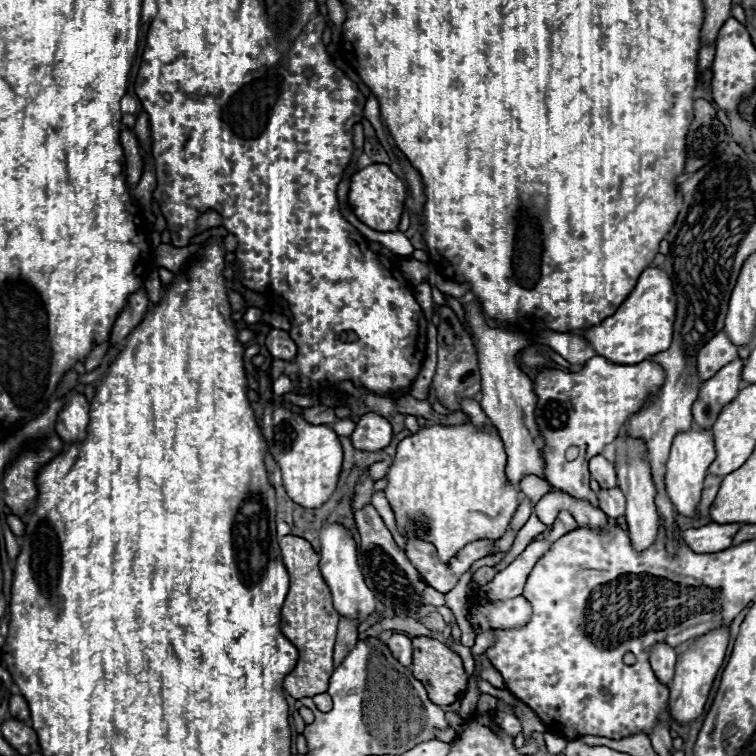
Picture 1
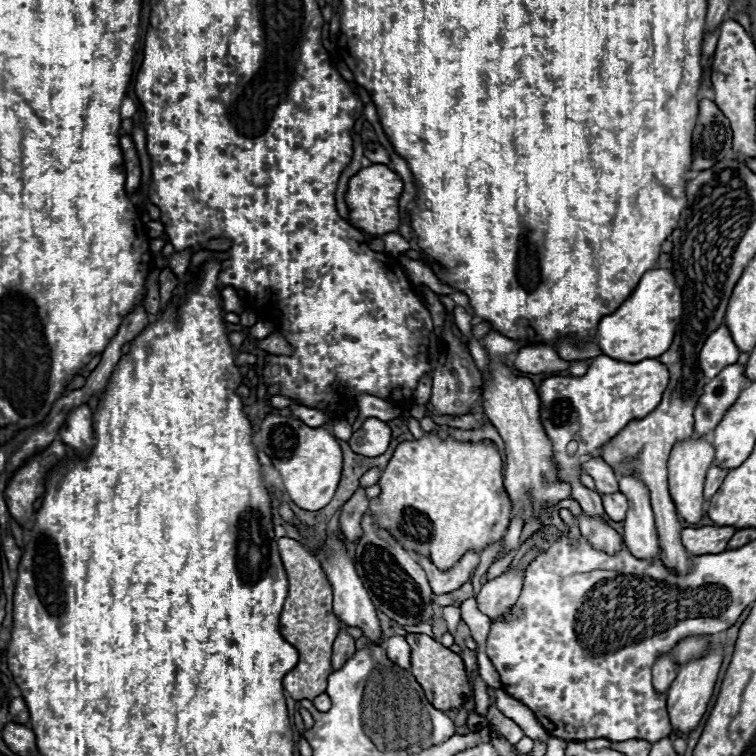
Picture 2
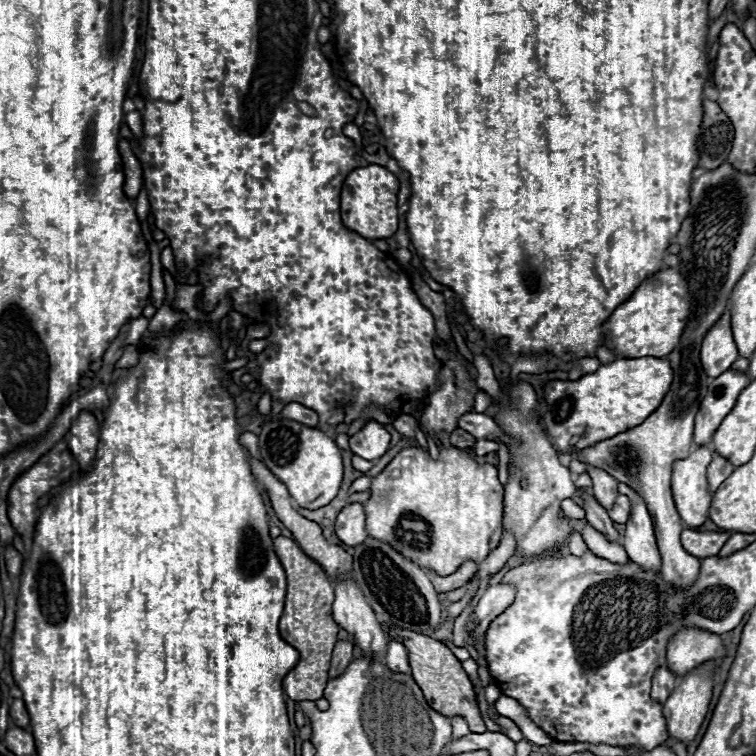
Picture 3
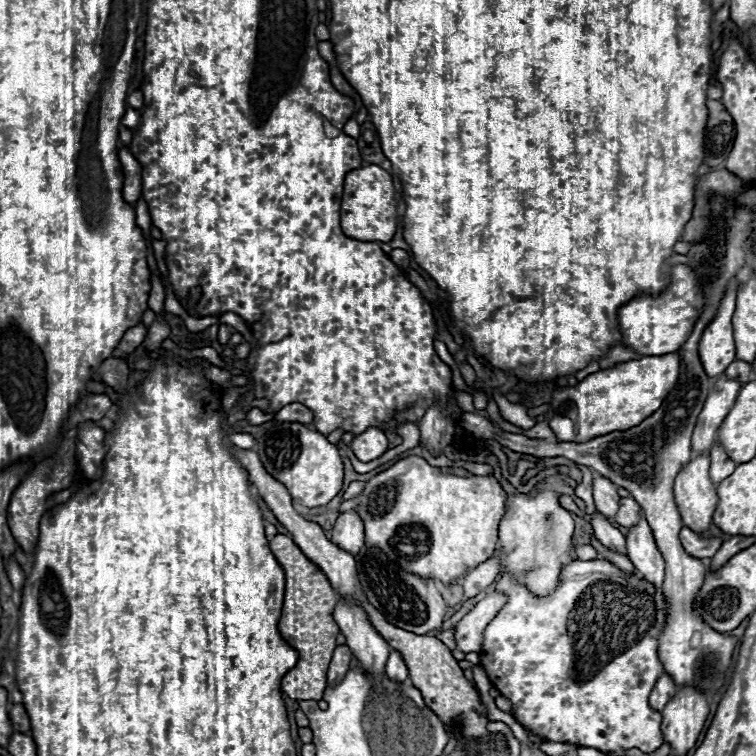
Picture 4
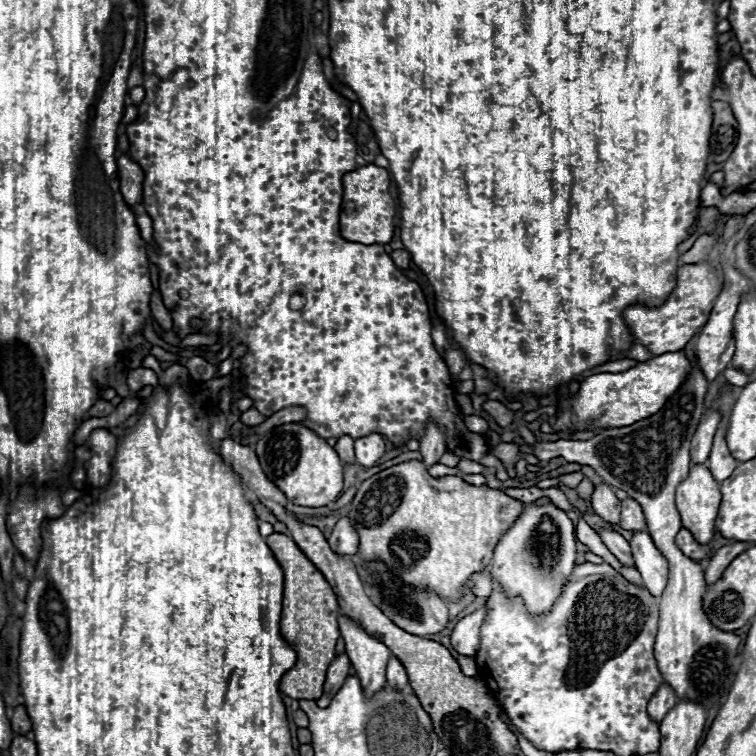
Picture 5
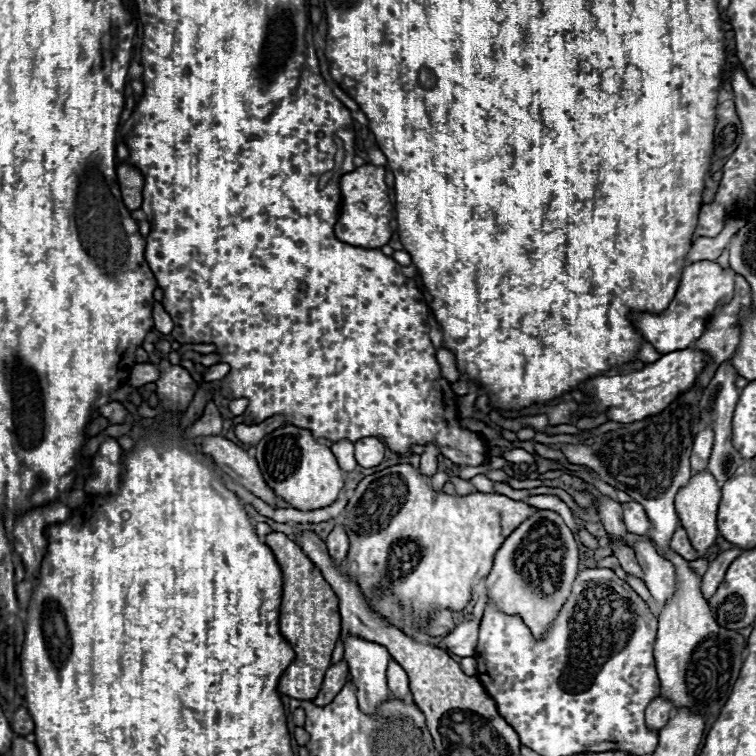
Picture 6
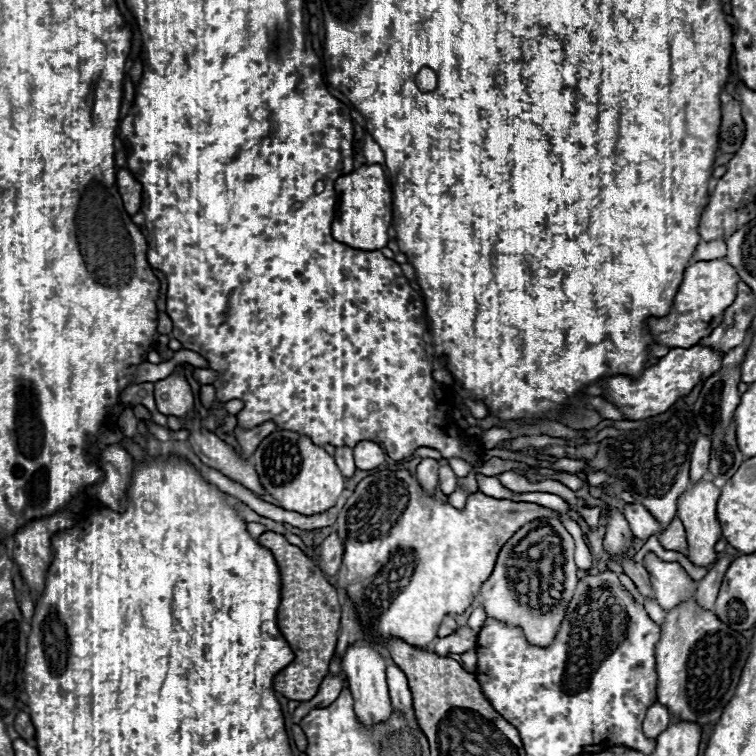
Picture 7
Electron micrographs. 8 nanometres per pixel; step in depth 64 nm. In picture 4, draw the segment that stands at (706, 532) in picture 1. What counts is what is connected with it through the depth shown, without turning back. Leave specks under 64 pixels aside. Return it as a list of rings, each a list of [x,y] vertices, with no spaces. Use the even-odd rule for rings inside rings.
[[[682,528],[680,542],[682,542],[684,550],[694,558],[712,558],[718,552],[718,548],[722,546],[720,538],[700,536],[700,534],[692,532],[690,528]]]

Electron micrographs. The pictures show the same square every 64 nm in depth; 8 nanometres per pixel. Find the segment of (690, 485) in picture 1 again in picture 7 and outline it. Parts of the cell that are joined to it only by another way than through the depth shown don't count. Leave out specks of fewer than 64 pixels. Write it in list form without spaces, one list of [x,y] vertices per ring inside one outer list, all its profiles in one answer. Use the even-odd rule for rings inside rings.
[[[702,478],[702,480],[694,482],[678,498],[678,518],[684,522],[684,528],[686,528],[686,534],[688,534],[688,560],[692,560],[696,566],[708,566],[716,560],[714,544],[722,536],[720,524],[716,520],[718,498],[720,498],[720,488],[716,488],[710,478]]]

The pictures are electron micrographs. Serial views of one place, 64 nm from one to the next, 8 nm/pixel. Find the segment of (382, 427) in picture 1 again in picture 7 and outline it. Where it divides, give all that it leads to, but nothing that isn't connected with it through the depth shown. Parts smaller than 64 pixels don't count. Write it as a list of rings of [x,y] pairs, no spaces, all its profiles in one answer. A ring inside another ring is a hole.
[[[362,440],[354,446],[354,460],[360,470],[372,470],[372,468],[380,466],[384,462],[384,458],[386,458],[386,452],[380,448],[378,442]]]

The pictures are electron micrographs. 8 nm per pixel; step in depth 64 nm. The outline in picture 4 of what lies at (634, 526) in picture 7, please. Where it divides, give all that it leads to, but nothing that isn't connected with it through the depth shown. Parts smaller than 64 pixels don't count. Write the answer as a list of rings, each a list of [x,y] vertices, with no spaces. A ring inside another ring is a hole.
[[[620,498],[620,508],[614,516],[614,520],[620,524],[620,526],[634,526],[634,522],[638,522],[638,516],[640,516],[640,506],[634,498]]]

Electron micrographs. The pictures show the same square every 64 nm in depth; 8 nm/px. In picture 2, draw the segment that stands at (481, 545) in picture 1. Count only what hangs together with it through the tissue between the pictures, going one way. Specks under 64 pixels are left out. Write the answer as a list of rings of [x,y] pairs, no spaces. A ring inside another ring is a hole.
[[[470,550],[452,568],[440,570],[432,564],[430,558],[420,556],[420,554],[414,554],[414,556],[416,556],[416,562],[424,568],[434,594],[448,594],[448,592],[460,588],[470,578],[470,572],[474,570],[474,566],[480,562],[480,552]]]

